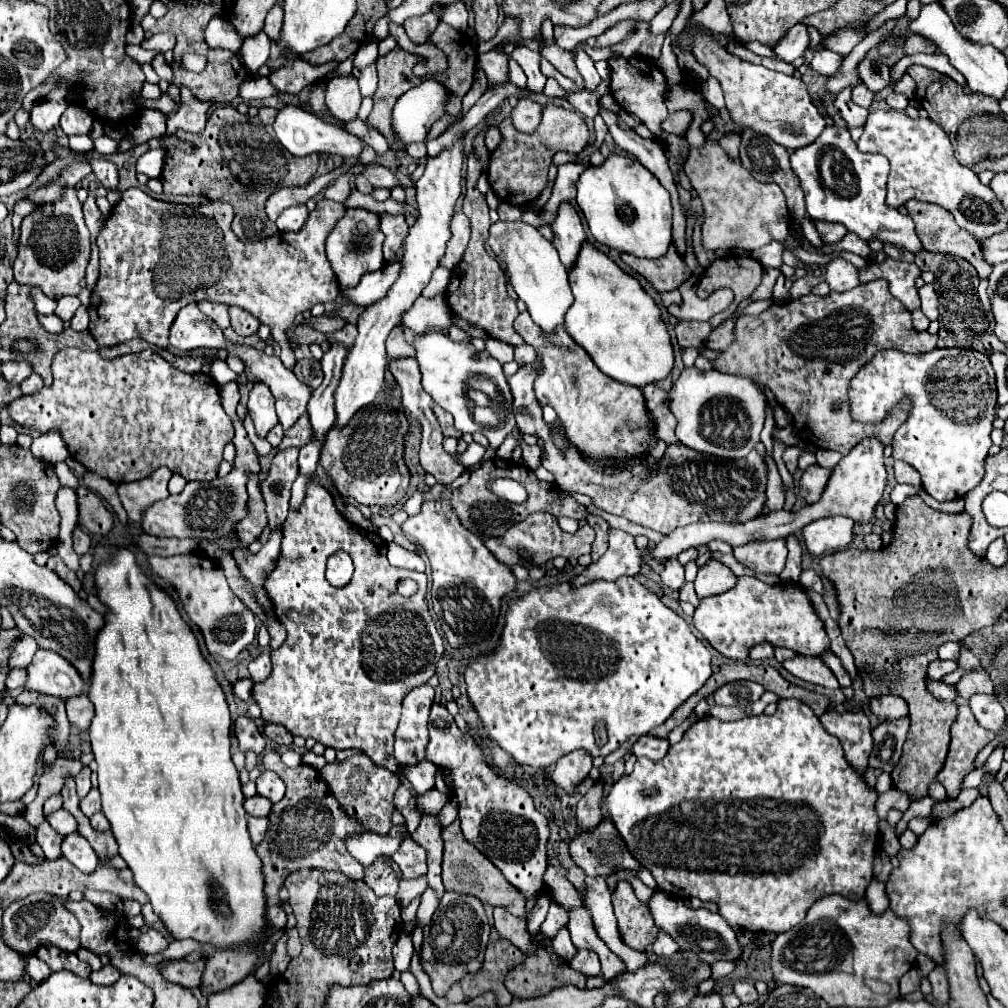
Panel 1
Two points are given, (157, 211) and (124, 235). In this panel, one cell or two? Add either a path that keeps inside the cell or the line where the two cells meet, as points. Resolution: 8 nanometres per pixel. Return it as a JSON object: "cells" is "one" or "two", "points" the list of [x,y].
{"cells":"one","points":[[146,231]]}

